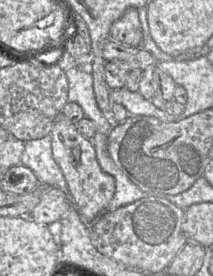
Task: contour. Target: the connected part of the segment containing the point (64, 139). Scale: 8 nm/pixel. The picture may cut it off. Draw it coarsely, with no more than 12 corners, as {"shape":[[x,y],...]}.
{"shape":[[62,113],[52,153],[73,205],[93,223],[115,194],[115,179]]}

